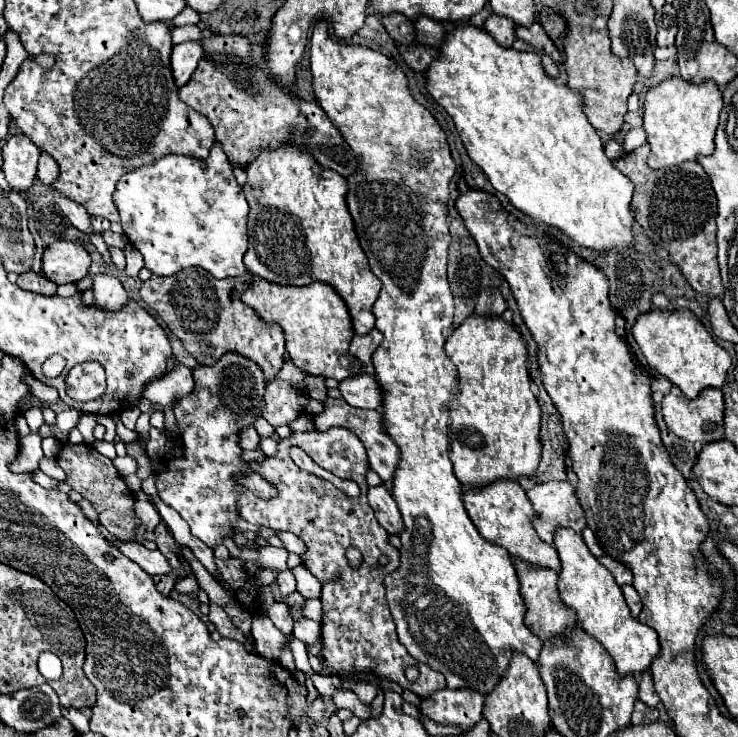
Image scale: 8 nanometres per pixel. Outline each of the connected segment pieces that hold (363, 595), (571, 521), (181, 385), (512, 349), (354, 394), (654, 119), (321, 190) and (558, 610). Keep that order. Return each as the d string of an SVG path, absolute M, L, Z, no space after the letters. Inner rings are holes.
M294 434L278 442L278 452L274 456L264 456L262 462L252 462L252 472L260 472L270 484L276 484L278 496L272 500L260 500L254 492L244 490L240 494L240 516L258 526L272 530L286 530L296 534L304 544L306 552L300 554L302 564L322 582L322 662L328 672L334 672L340 678L358 680L360 672L370 672L378 678L392 680L402 688L418 694L420 698L430 696L438 688L446 686L440 672L428 668L426 664L416 664L408 650L400 644L396 636L396 626L388 612L384 598L384 576L394 572L400 566L400 552L388 542L388 532L378 524L366 492L356 498L346 496L338 488L324 484L310 472L300 470L290 458L290 446L300 444L302 434ZM348 546L356 546L364 562L358 570L348 566L344 556ZM380 554L386 554L390 562L386 566L378 564ZM408 666L418 666L420 676L414 682L408 682L404 672Z
M570 482L536 484L534 488L526 490L526 494L534 508L532 524L542 542L552 544L552 536L558 526L568 526L576 532L582 532L586 526L584 512Z
M178 364L178 368L164 376L164 380L152 380L152 384L144 388L144 398L154 404L162 404L168 412L172 400L176 396L186 396L192 388L194 388L192 372L184 364Z
M472 314L468 322L454 328L448 336L444 350L458 368L460 394L450 408L450 460L454 474L464 486L484 486L500 478L532 476L538 468L542 444L540 444L540 406L530 392L528 376L528 344L514 324L496 316Z
M360 374L354 378L342 380L338 384L338 390L340 390L342 398L354 408L368 408L368 410L382 408L380 388L376 384L376 378L372 378L370 374Z
M666 78L660 84L652 86L644 96L644 128L648 134L648 144L652 148L648 156L650 168L664 168L664 166L678 166L686 160L696 160L700 154L708 156L714 150L714 132L718 126L718 114L722 108L722 92L706 80L704 84L686 84L682 78Z
M286 144L278 150L264 150L260 156L246 166L248 182L244 184L244 194L250 204L248 216L248 252L244 256L246 268L274 284L290 284L290 286L308 286L310 282L326 282L330 284L344 302L348 302L348 312L352 318L354 334L364 336L374 328L372 306L382 288L380 280L370 272L368 260L358 244L352 216L346 208L346 180L332 172L324 170L316 164L310 154L300 154L300 150L292 144Z
M512 558L512 564L516 568L516 574L518 574L518 580L520 580L520 594L522 594L524 604L526 604L524 622L540 640L548 640L552 636L564 634L578 624L574 610L570 606L566 606L558 596L558 586L556 586L558 574L554 570L526 564L520 558Z

